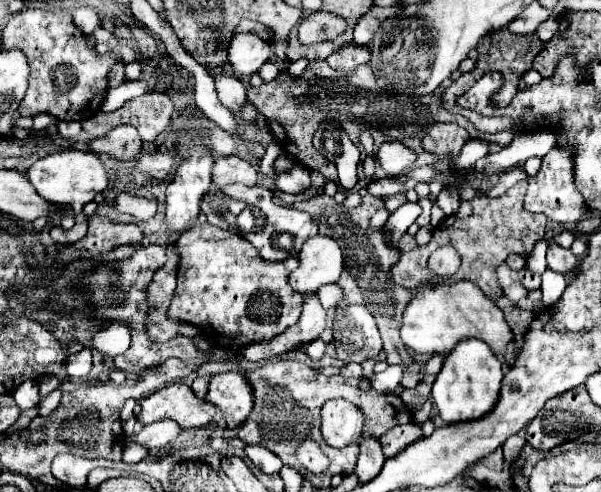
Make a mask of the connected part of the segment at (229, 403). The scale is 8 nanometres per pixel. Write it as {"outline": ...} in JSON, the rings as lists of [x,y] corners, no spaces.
{"outline":[[[238,371],[214,375],[208,385],[206,401],[224,413],[228,427],[238,427],[244,423],[254,403],[250,385],[246,385],[244,375]]]}

